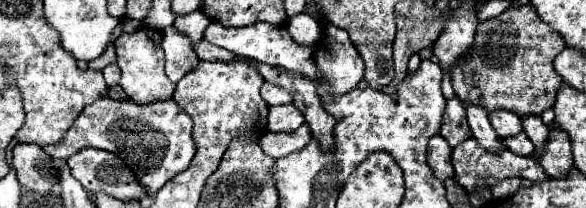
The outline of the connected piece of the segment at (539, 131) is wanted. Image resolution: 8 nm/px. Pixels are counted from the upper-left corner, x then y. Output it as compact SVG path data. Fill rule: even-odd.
M527 115L527 117L521 117L521 119L523 119L523 133L527 133L527 137L533 141L533 145L537 149L541 149L547 143L549 127L543 125L539 115Z

